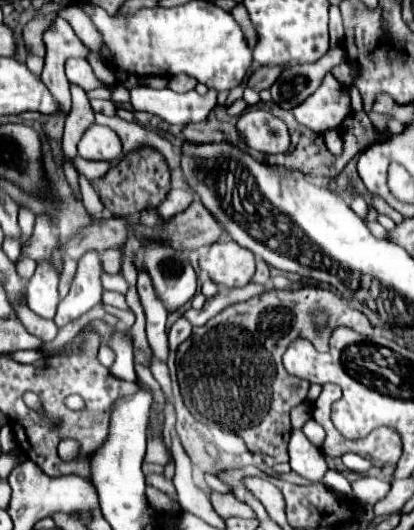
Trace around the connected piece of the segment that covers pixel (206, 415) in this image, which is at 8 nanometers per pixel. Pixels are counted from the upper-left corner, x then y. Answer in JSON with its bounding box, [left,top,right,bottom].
[177,287,373,467]

